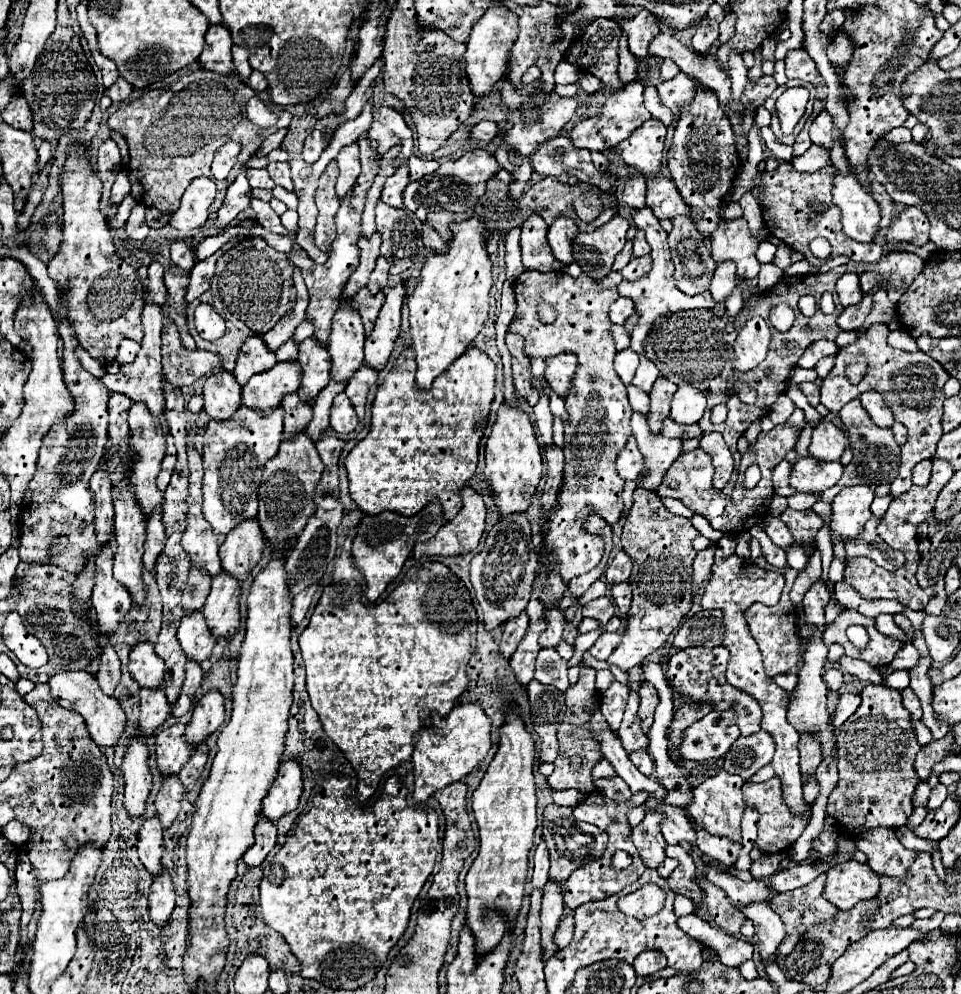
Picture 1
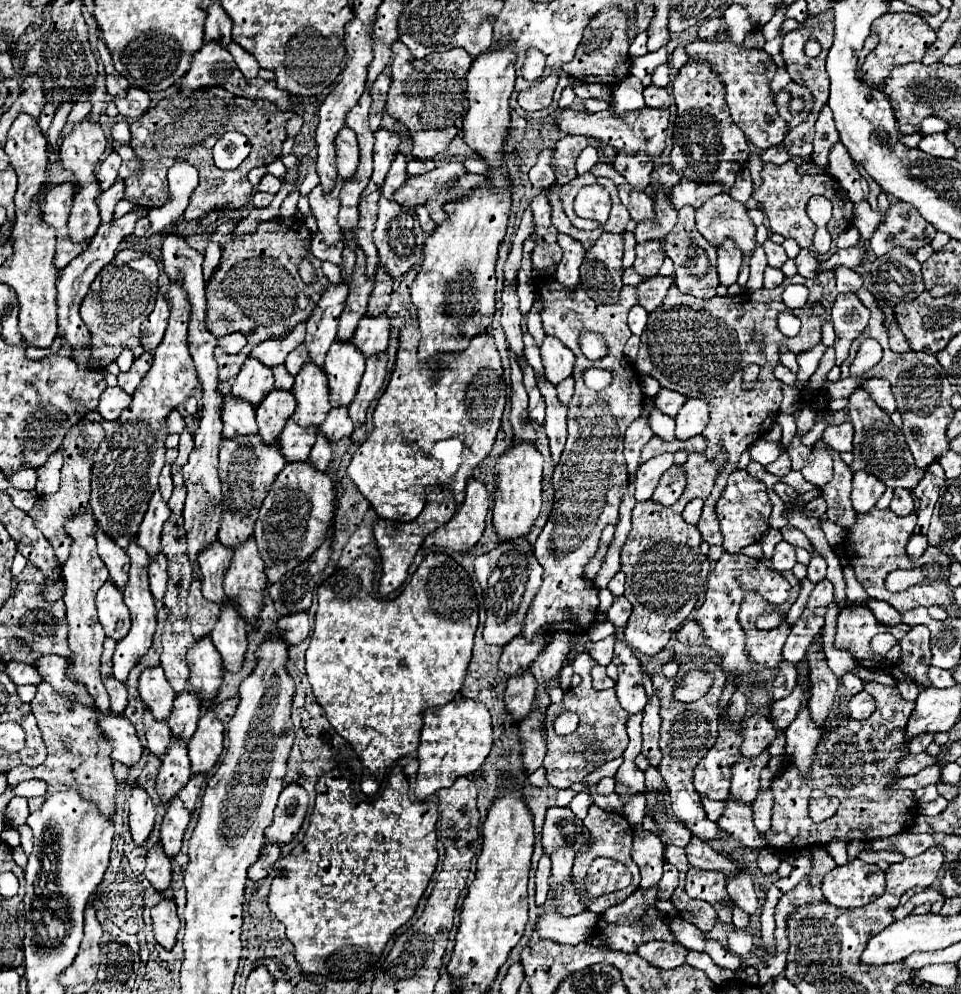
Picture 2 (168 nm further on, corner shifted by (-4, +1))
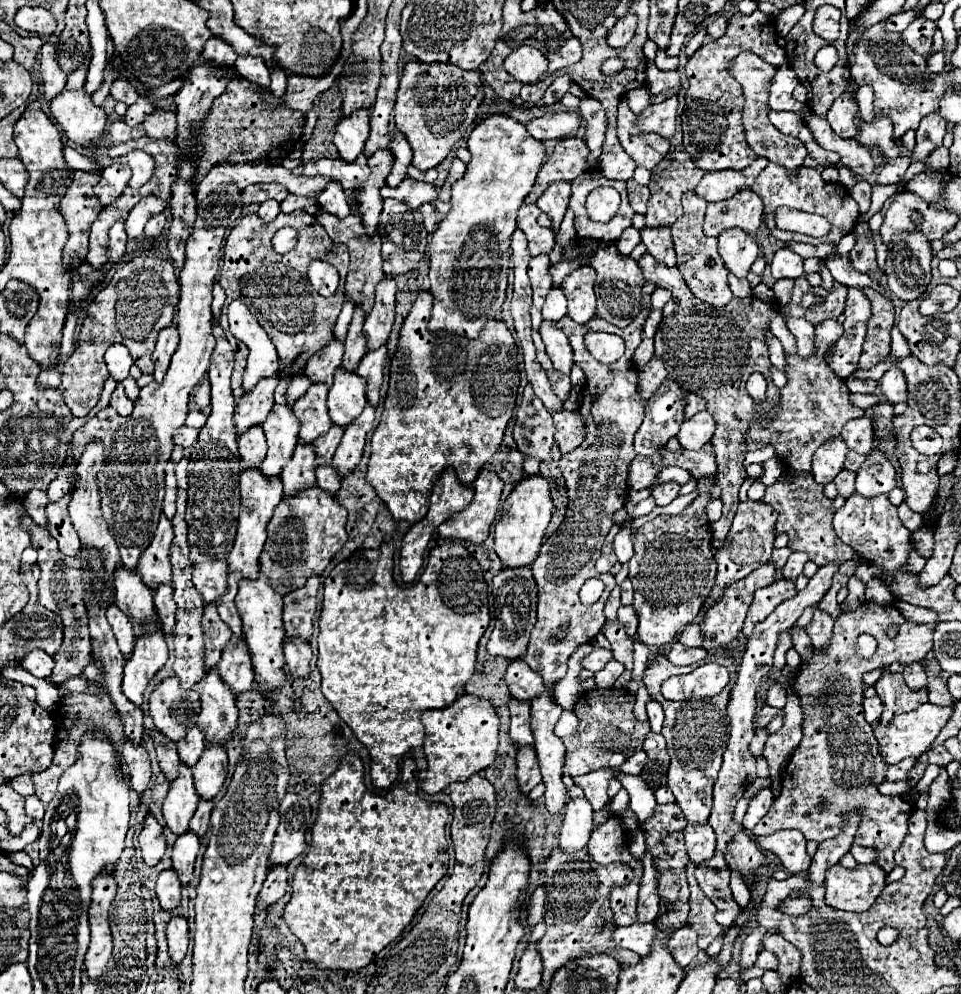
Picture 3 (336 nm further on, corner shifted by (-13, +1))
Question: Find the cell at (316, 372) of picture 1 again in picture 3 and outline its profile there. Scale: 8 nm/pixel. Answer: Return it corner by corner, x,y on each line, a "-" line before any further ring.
312,383
310,389
300,399
296,399
292,407
294,415
300,419
298,439
302,443
312,443
332,427
326,407
326,393
328,387
324,383

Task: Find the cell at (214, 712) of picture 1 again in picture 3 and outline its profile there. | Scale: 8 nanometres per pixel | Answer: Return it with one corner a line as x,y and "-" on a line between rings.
220,743
208,745
200,755
200,761
192,767
192,773
198,795
202,799
212,799
220,791
228,775
226,747

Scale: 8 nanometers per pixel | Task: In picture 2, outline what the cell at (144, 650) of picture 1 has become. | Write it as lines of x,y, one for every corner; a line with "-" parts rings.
151,667
141,673
139,697
157,721
165,721
169,717
169,713
173,711
175,695
177,693
165,679
165,673
161,667

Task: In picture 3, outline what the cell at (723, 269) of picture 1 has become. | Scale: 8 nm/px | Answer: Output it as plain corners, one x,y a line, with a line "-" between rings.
728,229
718,237
718,253
730,273
736,277
746,277
750,265
758,257
758,245
754,237
742,233
742,229

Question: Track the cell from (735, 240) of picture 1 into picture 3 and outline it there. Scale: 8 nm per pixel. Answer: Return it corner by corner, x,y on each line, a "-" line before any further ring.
740,191
722,203
708,203
704,233
708,237
718,237
730,227
740,227
742,231
756,235
762,225
762,213
762,199
754,191

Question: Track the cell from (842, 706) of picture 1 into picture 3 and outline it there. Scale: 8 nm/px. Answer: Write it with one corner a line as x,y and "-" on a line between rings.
874,695
874,697
870,697
870,699
864,699
864,713
866,713
866,721
868,723
876,723
878,719
880,719
880,715
882,715
882,709
884,709
884,705
882,705
882,701
880,701
880,697
878,695

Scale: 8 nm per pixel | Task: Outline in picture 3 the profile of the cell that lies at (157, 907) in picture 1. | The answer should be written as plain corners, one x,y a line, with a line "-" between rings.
176,915
168,921
166,927
166,939
168,939
168,953
174,961
182,961
188,949
188,923
184,917

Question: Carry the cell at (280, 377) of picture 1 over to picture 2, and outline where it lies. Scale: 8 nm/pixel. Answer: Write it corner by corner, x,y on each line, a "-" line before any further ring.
271,391
257,409
259,435
265,439
265,445
273,445
285,427
285,421
295,411
295,399
291,391

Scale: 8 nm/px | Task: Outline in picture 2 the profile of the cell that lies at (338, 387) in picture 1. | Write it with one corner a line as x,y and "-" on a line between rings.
317,435
317,443
311,449
311,457
309,457
311,465
315,465
315,469
325,471
331,463
331,443
325,437

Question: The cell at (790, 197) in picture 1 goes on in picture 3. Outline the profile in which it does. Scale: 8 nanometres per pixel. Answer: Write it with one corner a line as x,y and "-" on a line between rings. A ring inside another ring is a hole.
770,163
762,175
754,181
752,191
764,201
764,211
766,211
766,227
770,229
770,233
780,239
780,241
802,241
802,243
810,243
810,245
822,245
822,243
830,243
830,245
838,245
840,239
844,237
844,233
848,233
852,229
852,225
858,221
860,211
856,201
850,197
850,191
840,185
840,183
826,183
820,173
816,169
808,169
808,167
800,167
796,173
788,173
782,165
-
778,207
790,207
790,209
798,209
798,211
806,211
806,213
818,213
822,217
826,217
832,225
830,233
826,237
814,239
802,233
792,233
792,231
782,231
776,227
776,209

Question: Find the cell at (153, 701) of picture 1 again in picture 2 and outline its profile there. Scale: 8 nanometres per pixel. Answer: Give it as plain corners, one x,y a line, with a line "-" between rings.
145,711
143,725
145,725
147,747
149,747
151,755
155,755
157,759
163,759
165,749
169,749
169,745
171,745
171,731
169,731
167,721
155,721
153,715
149,711

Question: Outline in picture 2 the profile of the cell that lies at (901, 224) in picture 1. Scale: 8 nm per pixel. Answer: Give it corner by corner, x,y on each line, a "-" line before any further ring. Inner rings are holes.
895,201
889,207
889,211
885,213
883,223
871,235
869,245
875,255
885,255
889,249
893,249
897,245
907,247
915,253
923,245
929,245
933,241
935,233
937,233
935,227
931,223
927,223
913,205
-
901,211
907,211
911,217
903,219

